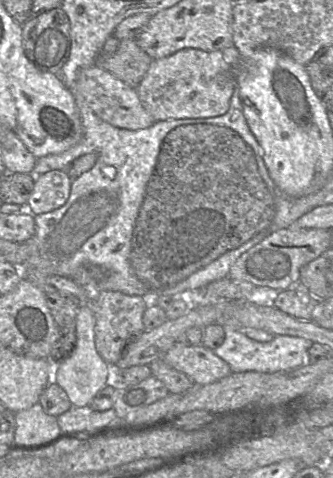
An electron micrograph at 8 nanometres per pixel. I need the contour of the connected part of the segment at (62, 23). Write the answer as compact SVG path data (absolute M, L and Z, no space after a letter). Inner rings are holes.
M60 8L32 16L22 25L22 43L25 56L38 70L60 75L71 50L69 18Z

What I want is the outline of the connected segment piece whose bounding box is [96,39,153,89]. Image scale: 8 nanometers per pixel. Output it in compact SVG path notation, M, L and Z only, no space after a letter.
M134 39L122 40L118 49L109 56L100 56L96 65L114 77L136 89L142 81L153 59L145 53Z

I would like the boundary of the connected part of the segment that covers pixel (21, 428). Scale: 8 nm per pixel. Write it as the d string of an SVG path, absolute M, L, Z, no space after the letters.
M39 402L14 414L14 442L16 443L44 442L55 437L61 431L57 424L57 418L45 413Z

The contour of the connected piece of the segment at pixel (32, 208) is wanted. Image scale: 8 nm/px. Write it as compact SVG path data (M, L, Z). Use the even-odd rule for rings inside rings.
M52 170L35 177L32 193L25 205L33 215L50 212L67 201L73 178L67 170Z

